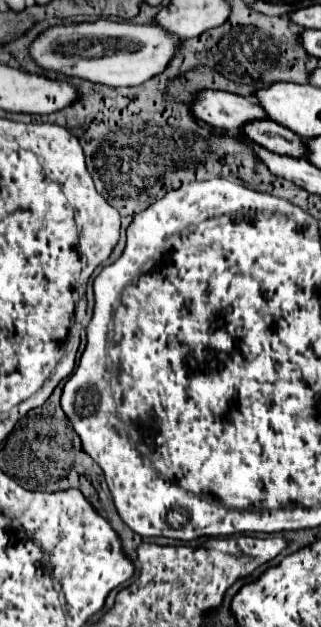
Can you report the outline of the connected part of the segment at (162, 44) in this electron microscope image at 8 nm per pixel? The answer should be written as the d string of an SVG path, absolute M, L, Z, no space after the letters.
M98 19L48 27L30 43L28 55L46 71L62 73L66 77L82 77L112 87L130 87L140 85L164 71L178 43L178 37L166 33L158 25L134 25Z

